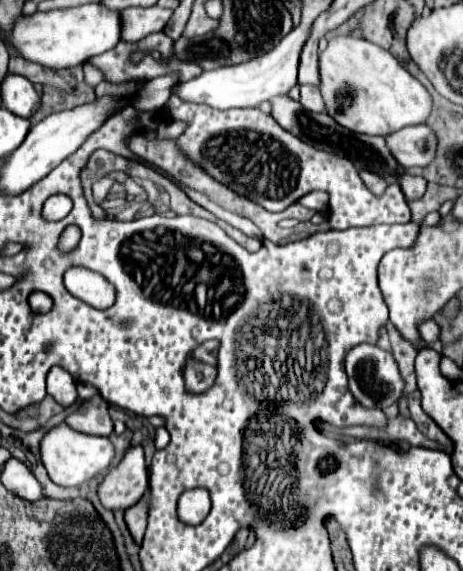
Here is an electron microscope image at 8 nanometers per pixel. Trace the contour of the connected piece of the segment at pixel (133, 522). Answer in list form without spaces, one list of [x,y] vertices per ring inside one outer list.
[[[147,494],[131,508],[125,510],[125,522],[133,534],[133,538],[137,542],[143,540],[145,534],[145,526],[147,526],[147,514],[149,514],[149,506],[147,506]]]

